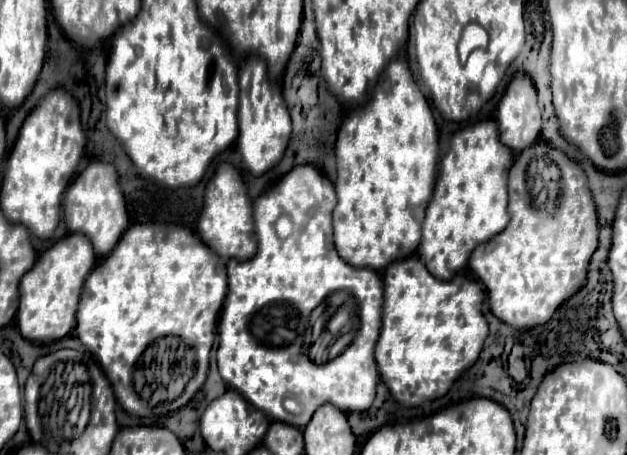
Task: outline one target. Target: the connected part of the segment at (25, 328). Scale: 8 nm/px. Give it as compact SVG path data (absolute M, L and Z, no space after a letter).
M66 234L40 254L36 264L20 282L20 308L16 316L20 334L38 342L52 342L70 334L76 324L76 308L84 278L90 274L94 264L96 254L92 254L92 242L88 242L84 234Z

